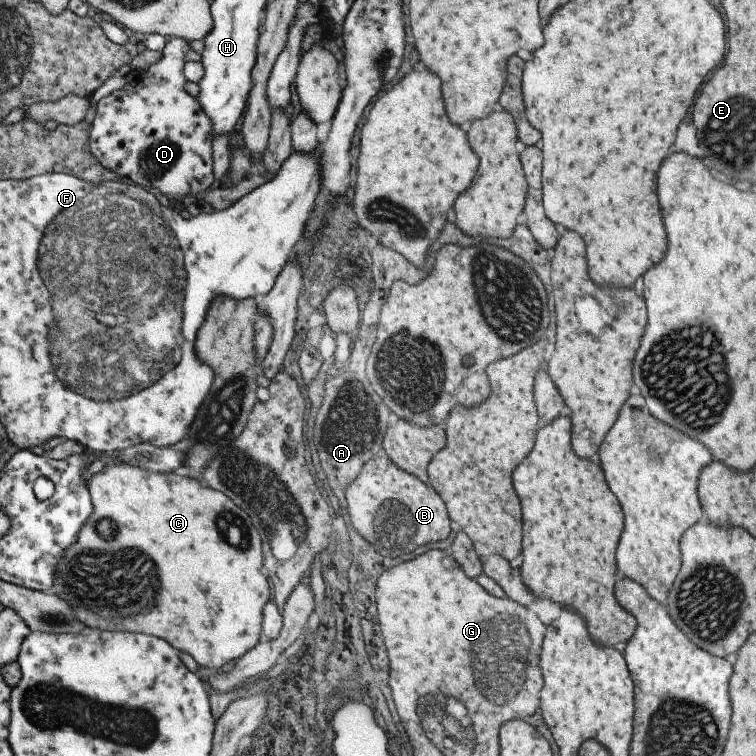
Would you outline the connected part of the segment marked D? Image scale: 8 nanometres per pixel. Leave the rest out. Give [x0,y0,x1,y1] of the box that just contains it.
[88,36,215,200]

